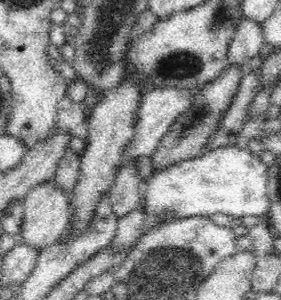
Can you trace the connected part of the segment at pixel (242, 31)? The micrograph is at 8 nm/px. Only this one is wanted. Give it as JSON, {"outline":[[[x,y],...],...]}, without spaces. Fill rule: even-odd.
{"outline":[[[239,18],[228,47],[229,66],[247,67],[251,58],[257,59],[263,46],[262,25],[250,18]]]}

